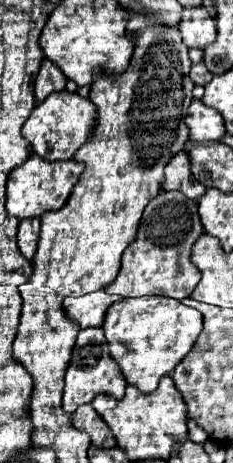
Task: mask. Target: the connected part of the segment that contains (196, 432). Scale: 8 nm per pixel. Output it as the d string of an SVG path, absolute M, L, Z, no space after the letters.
M187 417L187 425L189 425L189 437L191 437L191 441L195 441L195 443L205 443L205 441L209 439L209 435L207 435L191 417Z

